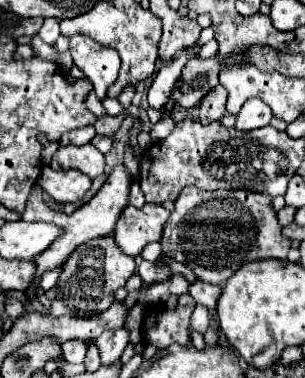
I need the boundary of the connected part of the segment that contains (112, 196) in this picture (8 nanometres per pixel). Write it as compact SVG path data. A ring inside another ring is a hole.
M119 162L107 182L101 186L101 190L87 202L83 204L81 208L77 208L73 214L65 214L65 212L55 212L51 210L49 206L43 204L43 190L39 184L33 186L31 194L29 194L29 200L27 200L27 208L23 212L23 220L43 220L43 222L51 222L51 224L57 224L61 228L65 228L65 234L61 238L57 238L57 242L53 242L53 246L49 250L45 250L43 254L39 254L35 258L35 264L37 264L37 274L35 274L35 282L39 282L39 276L49 270L49 268L55 268L59 264L63 264L69 254L83 242L91 240L91 238L99 238L99 236L107 236L107 234L113 234L113 228L115 228L115 222L119 218L119 214L123 212L123 208L129 204L129 190L131 190L131 184L133 184L133 178L129 174L129 170L125 168L123 162Z

